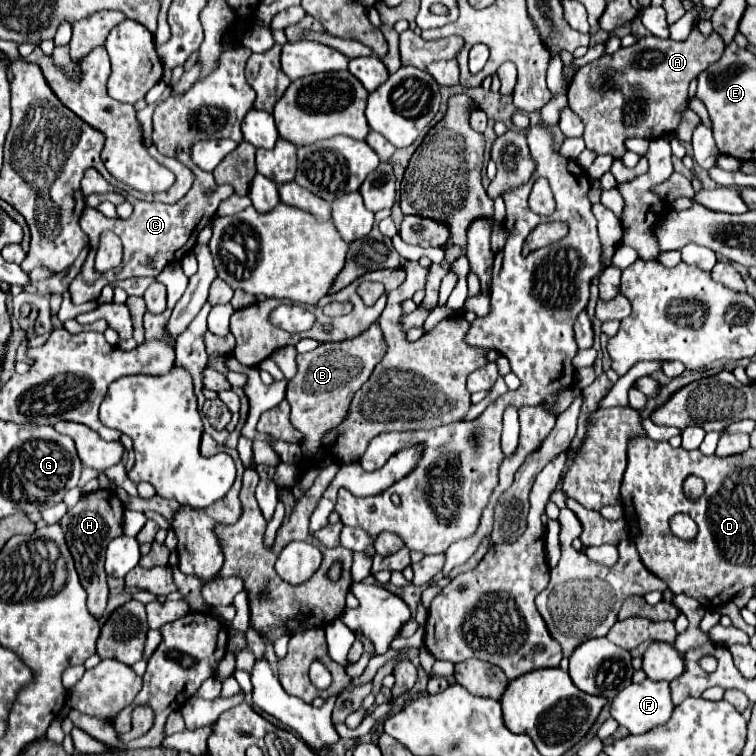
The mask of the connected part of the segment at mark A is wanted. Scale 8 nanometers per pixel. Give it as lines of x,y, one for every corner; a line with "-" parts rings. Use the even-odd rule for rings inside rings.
694,28
692,34
682,42
662,40
650,34
628,48
620,48
610,56
602,56
596,62
580,66
572,86
568,88
568,104
570,104
570,110
574,110
586,126
584,128
586,148
596,154
610,154
614,158
620,158
626,154
628,138
656,140
670,132
676,132
676,128
682,122
682,114
688,110
690,82
702,70
706,70
712,62
718,62
722,52
724,52
724,42
718,38
718,34
712,34
706,38
700,34
698,28

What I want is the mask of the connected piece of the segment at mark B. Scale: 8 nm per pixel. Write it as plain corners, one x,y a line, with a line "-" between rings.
374,324
356,338
344,340
344,342
326,342
326,344
320,344
312,352
298,354
298,374
288,382
286,400
292,406
292,418
290,420
292,420
294,428
298,428
306,436
306,442
300,444
302,450
304,450
304,456
314,456
322,446
320,444
322,434
326,434
326,430
332,430
334,426
338,426
342,422
342,418
348,412
348,406
350,406
350,400
352,400
354,392
360,390
360,386
370,378
370,374
372,374
376,362
382,358
384,350
386,350
386,344
384,344
380,326

